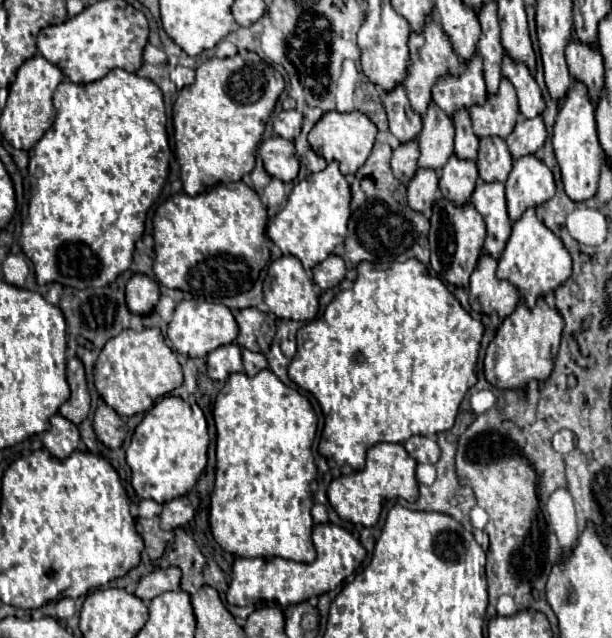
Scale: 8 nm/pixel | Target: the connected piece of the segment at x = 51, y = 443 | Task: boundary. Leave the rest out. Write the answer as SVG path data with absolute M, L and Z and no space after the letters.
M54 414L50 418L50 424L52 424L52 428L48 432L44 432L44 446L56 458L70 456L78 448L78 442L80 442L78 426L60 414Z

